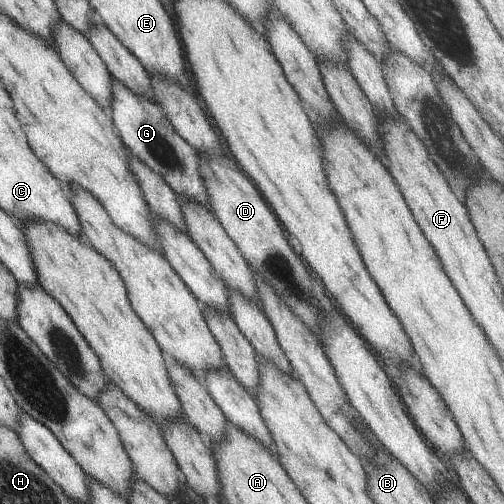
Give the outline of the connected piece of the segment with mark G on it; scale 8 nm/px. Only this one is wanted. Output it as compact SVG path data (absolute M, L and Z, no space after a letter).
M116 77L111 78L112 96L108 108L117 134L134 156L144 161L166 181L176 193L209 208L203 178L199 171L198 154L175 130L154 100L147 99L129 89Z

